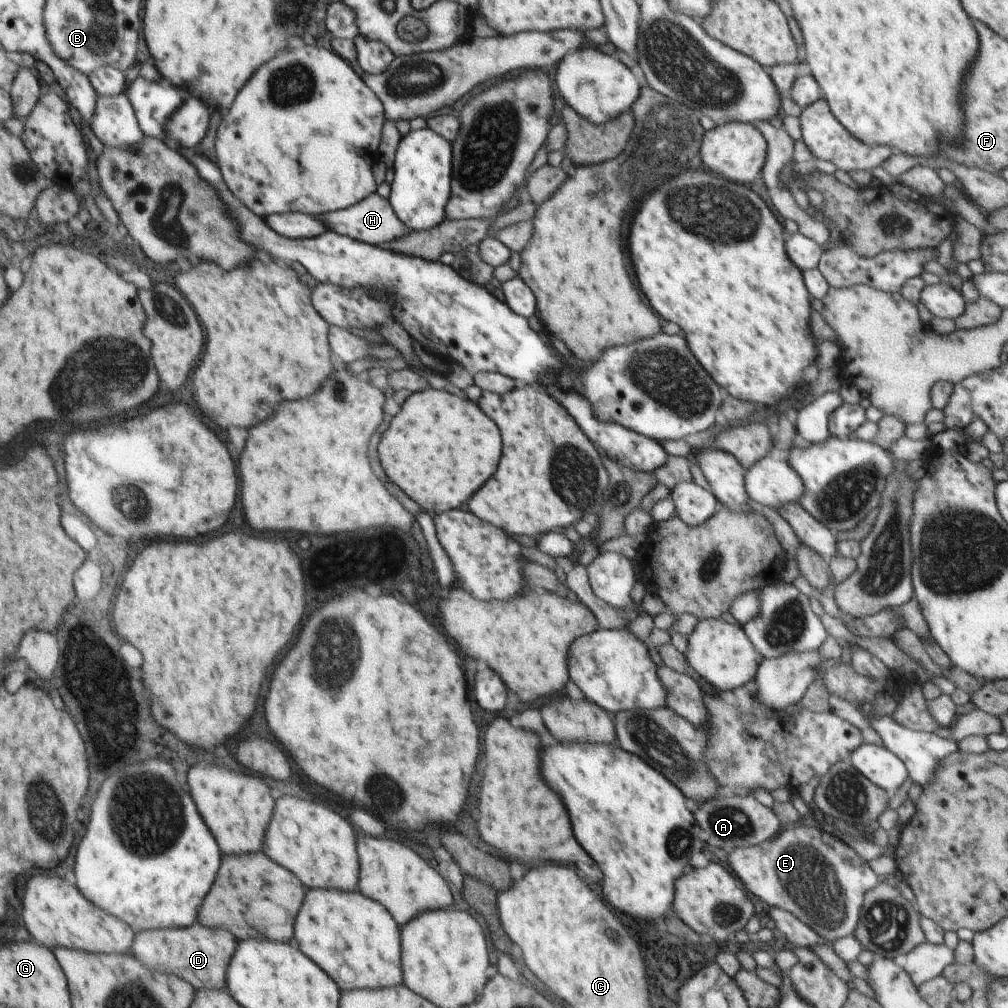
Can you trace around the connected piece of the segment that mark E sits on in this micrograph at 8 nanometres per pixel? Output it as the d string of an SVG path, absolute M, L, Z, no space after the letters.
M808 822L788 830L783 829L775 838L766 840L763 844L734 848L728 855L727 868L744 882L746 890L758 896L770 907L790 912L797 920L826 938L827 942L834 942L855 933L865 895L880 883L868 862L842 839L824 833L820 826Z

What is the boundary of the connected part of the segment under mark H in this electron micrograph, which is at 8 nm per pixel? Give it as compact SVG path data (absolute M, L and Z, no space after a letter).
M377 193L368 196L365 200L357 203L355 206L346 208L342 211L333 211L324 213L324 216L318 216L320 220L324 220L324 224L328 224L328 228L336 234L344 234L362 242L370 242L370 244L382 244L382 242L390 242L398 236L409 234L412 229L408 229L393 212L388 199L382 198Z

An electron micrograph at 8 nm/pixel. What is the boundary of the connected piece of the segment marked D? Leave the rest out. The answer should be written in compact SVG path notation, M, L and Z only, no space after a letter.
M196 922L190 927L156 928L136 931L131 952L142 966L160 972L174 972L186 978L196 989L224 989L224 974L230 958L234 958L234 936L226 930L208 927Z

